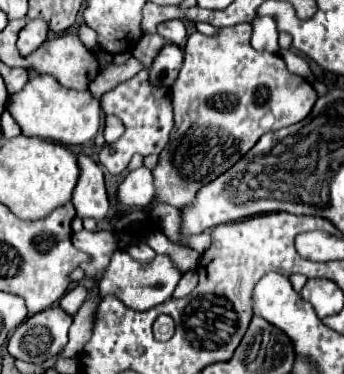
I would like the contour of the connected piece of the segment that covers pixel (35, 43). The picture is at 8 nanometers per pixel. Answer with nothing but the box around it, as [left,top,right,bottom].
[18,21,48,55]

